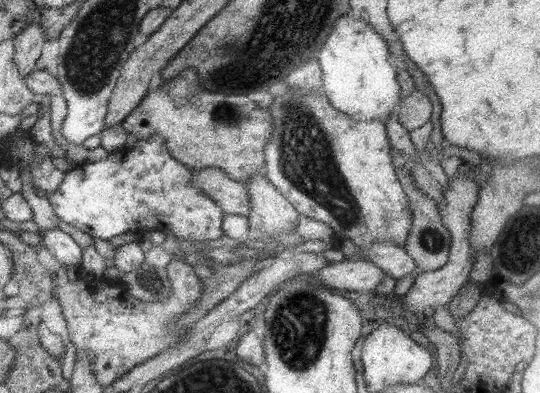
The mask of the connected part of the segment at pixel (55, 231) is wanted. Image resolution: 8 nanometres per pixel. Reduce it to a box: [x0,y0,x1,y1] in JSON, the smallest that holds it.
[41,227,83,273]

